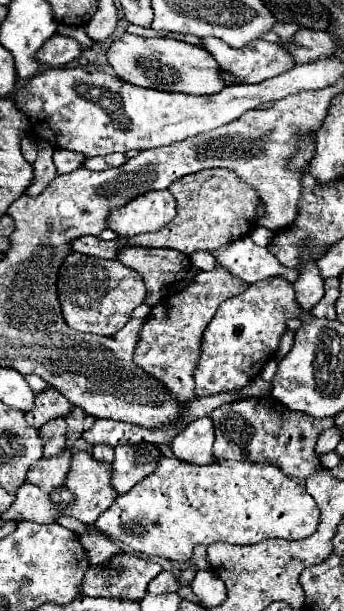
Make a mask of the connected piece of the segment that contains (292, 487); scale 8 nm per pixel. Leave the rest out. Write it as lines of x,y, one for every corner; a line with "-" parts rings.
160,458
156,472
146,476
126,494
118,496
116,502
92,524
86,526
76,518
62,516
58,524
80,534
88,528
108,534
110,538
122,542
128,550
146,554
146,556
162,556
176,562
186,562
192,558
192,550
196,544
256,544
268,538
284,538
284,540
302,540
316,532
320,520
320,508
314,498
306,492
306,486
298,480
288,478
278,470
278,466
266,462
236,462
236,460
214,460
210,466
192,466
178,458

